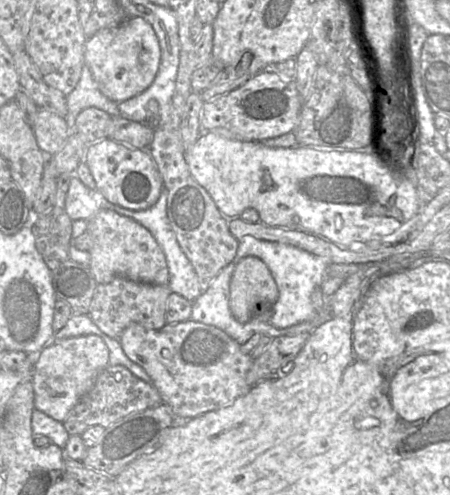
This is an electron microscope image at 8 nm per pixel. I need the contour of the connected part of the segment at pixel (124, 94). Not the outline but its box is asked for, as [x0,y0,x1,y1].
[84,17,161,103]

